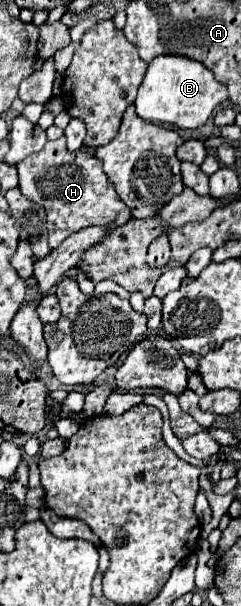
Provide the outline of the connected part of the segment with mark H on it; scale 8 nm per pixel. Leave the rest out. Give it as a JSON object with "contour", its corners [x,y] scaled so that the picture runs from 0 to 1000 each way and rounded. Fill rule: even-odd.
{"contour":[[[253,226],[228,233],[195,233],[178,249],[104,259],[71,272],[87,318],[120,332],[162,335],[195,351],[212,408],[245,408],[253,398],[270,398],[295,384],[320,384],[353,375],[386,371],[502,375],[544,361],[527,338],[494,332],[494,322],[444,299],[444,289],[419,279],[419,266],[402,259],[378,259],[394,266],[394,272],[378,276],[369,259],[344,262],[328,256],[336,256],[328,249],[286,252],[270,243],[270,226]],[[320,262],[336,262],[336,269]]]}

